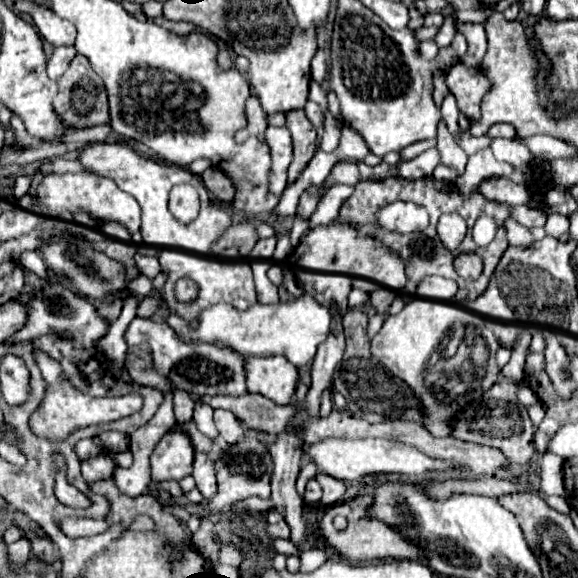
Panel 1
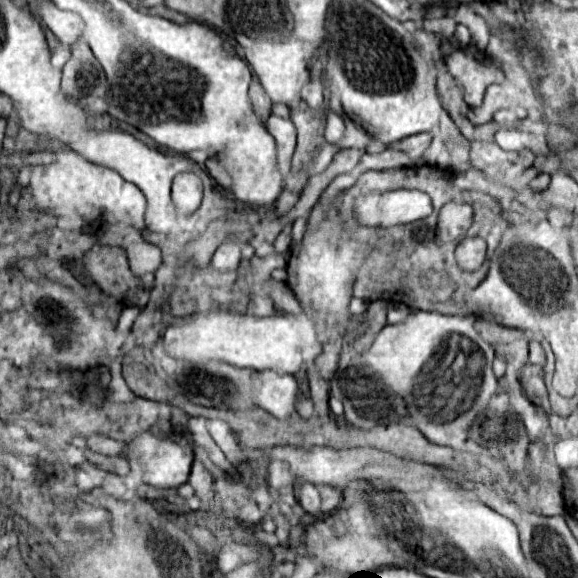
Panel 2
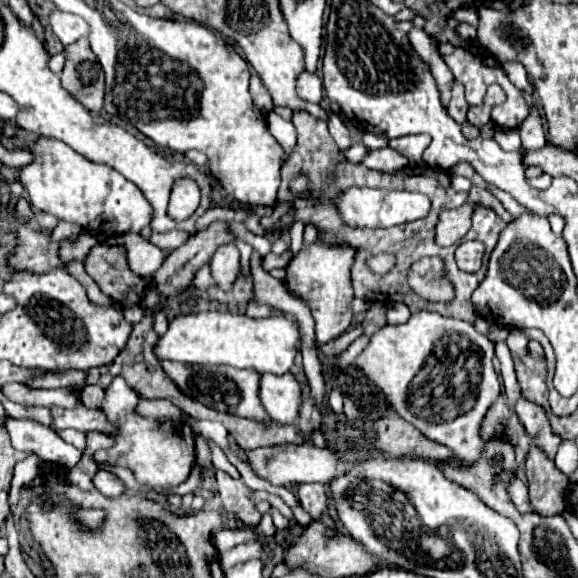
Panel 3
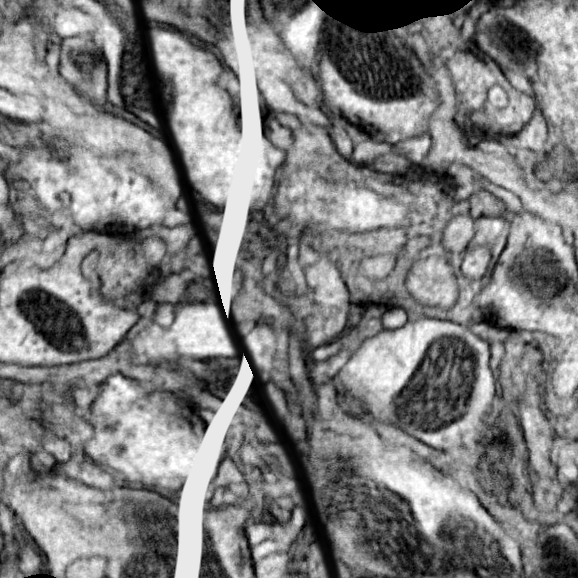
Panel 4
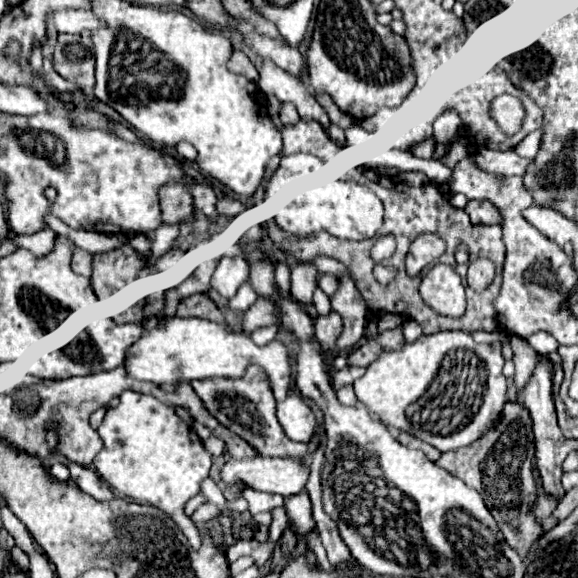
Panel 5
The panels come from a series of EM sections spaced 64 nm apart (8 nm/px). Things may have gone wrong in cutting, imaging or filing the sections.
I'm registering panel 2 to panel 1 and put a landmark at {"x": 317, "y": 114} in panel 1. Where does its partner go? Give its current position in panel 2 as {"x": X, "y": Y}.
{"x": 320, "y": 105}

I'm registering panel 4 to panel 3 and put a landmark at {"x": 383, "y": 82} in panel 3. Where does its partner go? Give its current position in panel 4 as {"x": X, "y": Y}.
{"x": 387, "y": 87}

